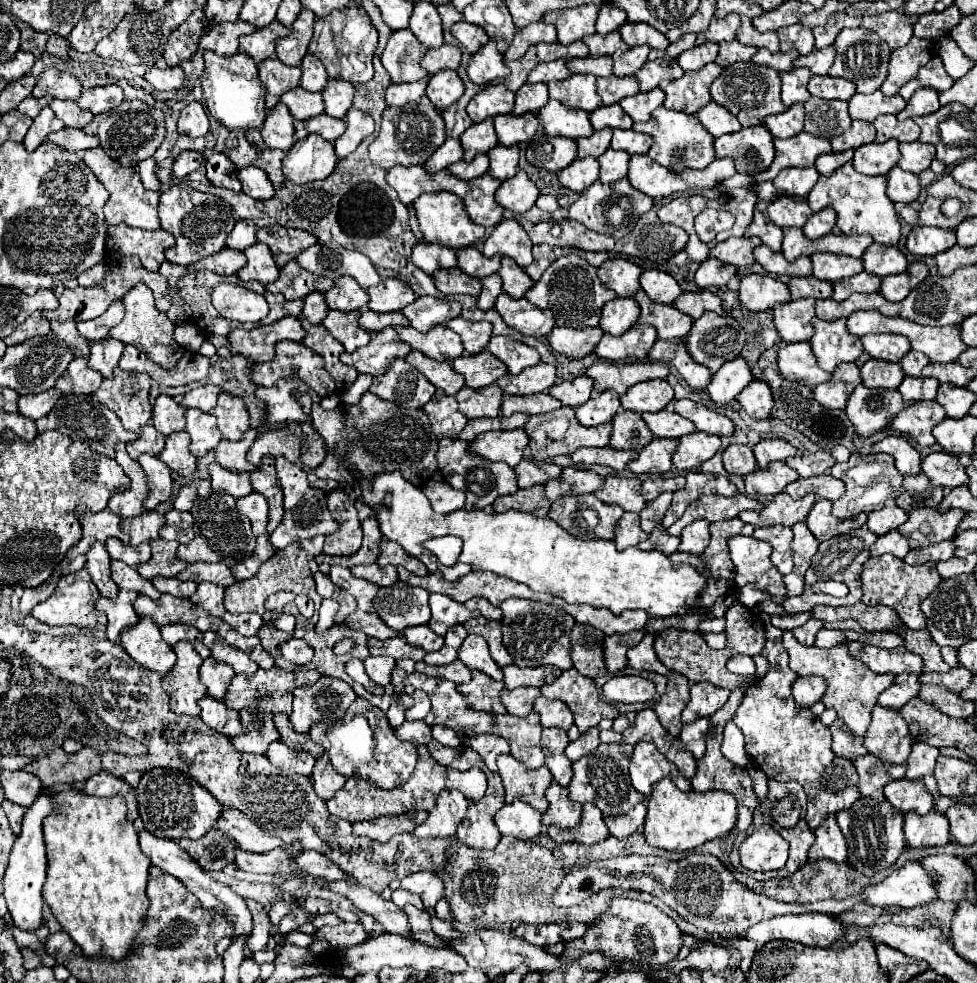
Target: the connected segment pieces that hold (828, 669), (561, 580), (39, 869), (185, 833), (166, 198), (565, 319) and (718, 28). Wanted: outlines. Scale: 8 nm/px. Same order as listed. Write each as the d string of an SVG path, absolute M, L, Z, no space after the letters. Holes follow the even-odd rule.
M791 631L783 633L783 647L789 653L789 667L797 675L819 675L825 679L825 683L827 683L827 691L823 695L825 707L833 707L837 711L839 719L845 721L847 727L855 735L865 735L869 721L871 721L871 709L875 707L879 693L883 693L887 687L891 687L895 675L891 675L891 673L879 675L879 673L869 671L861 661L857 661L849 655L845 645L837 645L833 649L819 649L815 645L805 647L793 637Z
M399 471L373 477L371 487L361 475L357 475L357 483L363 491L363 501L377 513L381 533L425 563L431 573L437 569L437 557L427 551L423 543L441 535L457 535L464 543L458 561L465 561L473 569L493 571L517 583L525 583L533 591L561 597L567 603L587 603L595 609L609 609L613 615L621 615L627 609L643 609L663 619L671 615L685 617L697 613L699 593L707 585L707 579L687 563L675 565L667 555L659 551L641 551L639 547L617 551L613 541L581 541L563 531L549 517L539 519L519 511L495 515L465 509L439 515L431 509L423 491L405 481ZM387 493L393 495L391 509L381 505Z
M41 793L35 803L29 807L29 811L23 817L23 831L17 837L11 857L9 857L9 867L3 877L3 887L5 887L5 901L9 907L9 915L13 919L13 925L19 927L21 931L31 931L35 933L43 925L43 897L41 897L41 887L45 883L45 871L47 871L47 859L45 859L45 843L43 843L43 831L41 823L43 819L53 811L53 797L51 793Z
M151 769L141 777L135 789L145 829L151 831L151 835L155 837L173 839L173 841L179 841L183 837L201 839L207 831L215 827L223 811L223 805L217 803L217 799L207 789L203 789L193 777L185 775L183 771Z
M187 183L173 185L161 193L159 199L159 221L161 229L175 237L175 247L165 251L167 261L177 265L195 263L207 255L213 255L225 247L225 239L235 225L233 209L223 199L191 189Z
M571 253L567 257L557 259L551 267L541 275L541 279L525 293L525 297L537 305L539 309L549 309L555 315L555 323L559 327L597 327L601 319L601 309L607 301L615 299L615 291L605 287L599 277L597 269L591 267L583 257Z
M731 13L723 19L713 19L707 27L707 31L697 33L697 43L705 43L705 41L731 41L735 39L735 31L739 29L739 15Z

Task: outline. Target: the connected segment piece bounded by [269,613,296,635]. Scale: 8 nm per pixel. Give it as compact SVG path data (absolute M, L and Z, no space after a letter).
M282 613L276 620L271 620L269 623L275 624L276 627L292 635L296 625L296 618L292 614Z

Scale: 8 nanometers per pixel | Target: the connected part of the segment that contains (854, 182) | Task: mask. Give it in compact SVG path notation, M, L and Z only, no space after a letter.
M851 163L839 167L831 177L819 177L811 193L807 195L807 203L813 211L821 211L825 207L833 207L837 211L837 225L845 235L851 233L867 233L881 245L897 245L899 243L899 215L895 211L893 201L885 195L887 177L867 177L855 171Z

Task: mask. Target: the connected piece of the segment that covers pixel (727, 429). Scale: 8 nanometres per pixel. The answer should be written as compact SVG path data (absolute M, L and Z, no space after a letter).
M675 399L673 409L675 409L675 413L691 419L697 425L697 431L703 431L703 433L721 437L721 435L731 435L735 429L733 421L729 417L711 411L701 403L693 403L691 399Z

